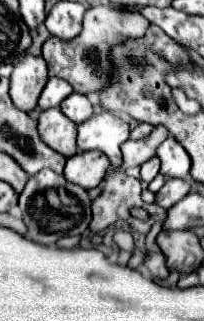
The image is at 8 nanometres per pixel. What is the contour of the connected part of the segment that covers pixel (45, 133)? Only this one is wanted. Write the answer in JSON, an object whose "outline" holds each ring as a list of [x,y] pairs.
{"outline":[[[59,108],[41,112],[37,122],[39,122],[37,126],[39,136],[49,148],[57,150],[67,158],[77,152],[77,128],[61,114]]]}

